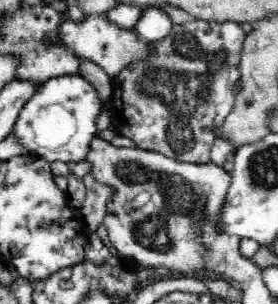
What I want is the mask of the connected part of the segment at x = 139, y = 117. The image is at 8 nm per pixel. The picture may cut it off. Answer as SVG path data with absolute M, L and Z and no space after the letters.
M192 19L185 24L173 24L173 27L169 30L169 33L160 40L154 42L148 42L148 52L146 58L135 58L131 60L126 66L123 66L115 77L111 78L111 84L113 85L113 92L110 95L109 101L109 113L110 117L108 125L115 133L116 136L129 137L139 145L141 149L149 151L158 151L163 155L171 156L173 159L181 160L182 162L202 164L211 161L210 151L215 141L214 129L225 119L225 116L231 111L236 98L235 92L236 84L239 77L239 63L240 55L242 51L242 45L246 38L245 31L237 22L218 23L215 21L207 22L199 19Z

